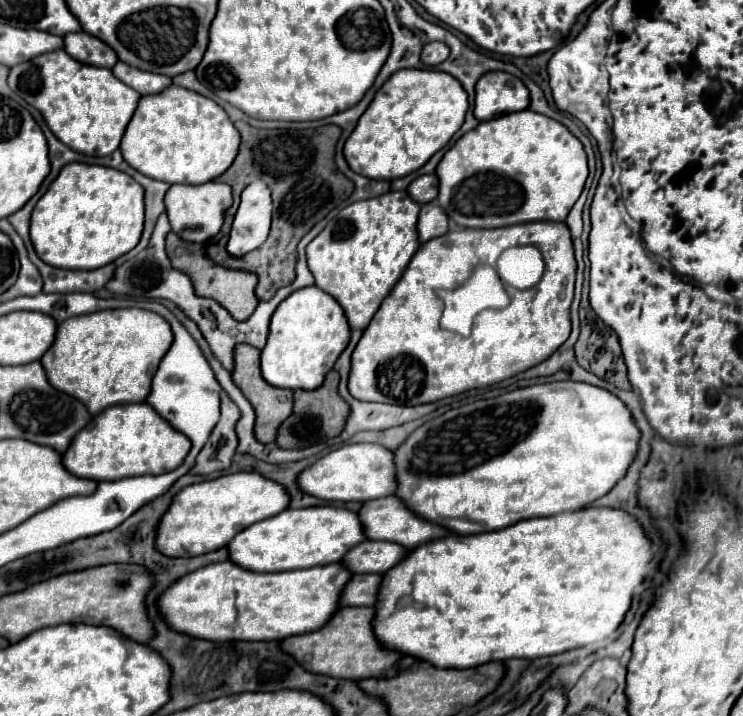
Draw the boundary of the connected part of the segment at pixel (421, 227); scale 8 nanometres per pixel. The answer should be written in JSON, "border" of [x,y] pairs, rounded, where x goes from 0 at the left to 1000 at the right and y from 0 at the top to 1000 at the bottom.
{"border":[[[571,284],[563,303],[563,331],[565,339],[573,339],[584,331],[592,331],[603,323],[603,300],[600,295],[587,284]]]}

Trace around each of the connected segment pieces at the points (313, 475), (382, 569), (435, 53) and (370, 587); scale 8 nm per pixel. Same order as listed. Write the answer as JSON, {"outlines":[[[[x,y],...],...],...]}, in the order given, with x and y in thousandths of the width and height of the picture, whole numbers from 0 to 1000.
{"outlines":[[[[476,619],[444,630],[420,652],[409,655],[401,666],[409,689],[425,691],[439,700],[495,700],[533,689],[533,647],[528,647],[528,627],[509,619]]],[[[490,756],[468,775],[463,775],[460,786],[474,800],[520,800],[533,792],[552,770],[541,761],[525,756]]],[[[595,57],[576,60],[576,63],[571,63],[571,68],[568,68],[568,85],[571,85],[573,91],[579,91],[579,94],[592,91],[595,85],[600,85],[603,77],[606,77],[606,66],[603,66],[600,60],[595,60]]],[[[476,803],[460,828],[460,848],[503,848],[514,803]]]]}

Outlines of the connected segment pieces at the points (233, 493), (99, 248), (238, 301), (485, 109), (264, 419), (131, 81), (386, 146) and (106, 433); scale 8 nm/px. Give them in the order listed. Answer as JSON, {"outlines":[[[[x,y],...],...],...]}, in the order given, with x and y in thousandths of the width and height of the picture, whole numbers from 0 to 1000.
{"outlines":[[[[310,661],[285,672],[272,672],[264,677],[248,680],[231,700],[229,711],[215,728],[210,764],[229,778],[264,778],[299,767],[312,756],[312,750],[331,736],[369,722],[388,711],[388,691],[377,675],[355,669],[355,663],[339,661]]],[[[94,228],[81,239],[75,253],[48,284],[43,295],[40,331],[54,362],[59,362],[59,367],[70,373],[135,376],[156,365],[175,348],[180,348],[188,337],[191,320],[194,320],[194,261],[188,261],[188,256],[151,233]]],[[[226,325],[223,331],[223,351],[226,351],[226,359],[231,362],[231,370],[242,378],[248,378],[250,384],[256,384],[256,390],[261,392],[261,404],[264,404],[264,412],[269,415],[283,415],[288,420],[293,420],[301,432],[307,432],[307,437],[318,446],[318,448],[328,448],[334,446],[342,432],[347,429],[347,418],[342,412],[342,404],[345,404],[345,395],[347,395],[347,384],[345,381],[336,381],[336,378],[320,378],[320,376],[304,376],[304,373],[296,373],[291,370],[280,353],[275,351],[275,342],[272,339],[253,339],[253,337],[245,337],[242,331],[237,331],[237,325]]],[[[676,99],[651,102],[641,116],[638,161],[643,169],[659,169],[681,158],[705,155],[713,147],[713,130],[708,119]]],[[[326,479],[326,482],[318,482],[315,487],[315,535],[328,546],[331,557],[339,563],[342,574],[345,574],[345,594],[342,594],[342,605],[345,605],[345,613],[350,619],[366,619],[371,616],[371,605],[374,605],[374,596],[380,594],[380,588],[385,588],[393,577],[393,563],[396,563],[396,546],[393,543],[374,543],[374,541],[366,541],[355,532],[353,521],[350,521],[350,490],[334,479]]],[[[162,85],[156,88],[151,102],[164,116],[172,116],[172,122],[186,127],[188,133],[210,133],[210,130],[218,130],[221,124],[226,124],[231,119],[231,110],[226,110],[223,105],[197,102],[197,99],[188,99],[183,94],[175,94],[170,88],[162,88]]],[[[538,96],[511,122],[485,163],[463,203],[463,219],[474,239],[498,250],[528,253],[552,244],[608,194],[627,155],[630,133],[608,105],[581,96]]],[[[199,563],[153,566],[140,571],[135,580],[113,596],[97,616],[97,624],[83,635],[86,652],[102,666],[116,666],[127,672],[153,672],[180,663],[218,663],[242,647],[248,647],[258,619],[256,613],[237,602],[223,585],[218,585],[210,571]]]]}

